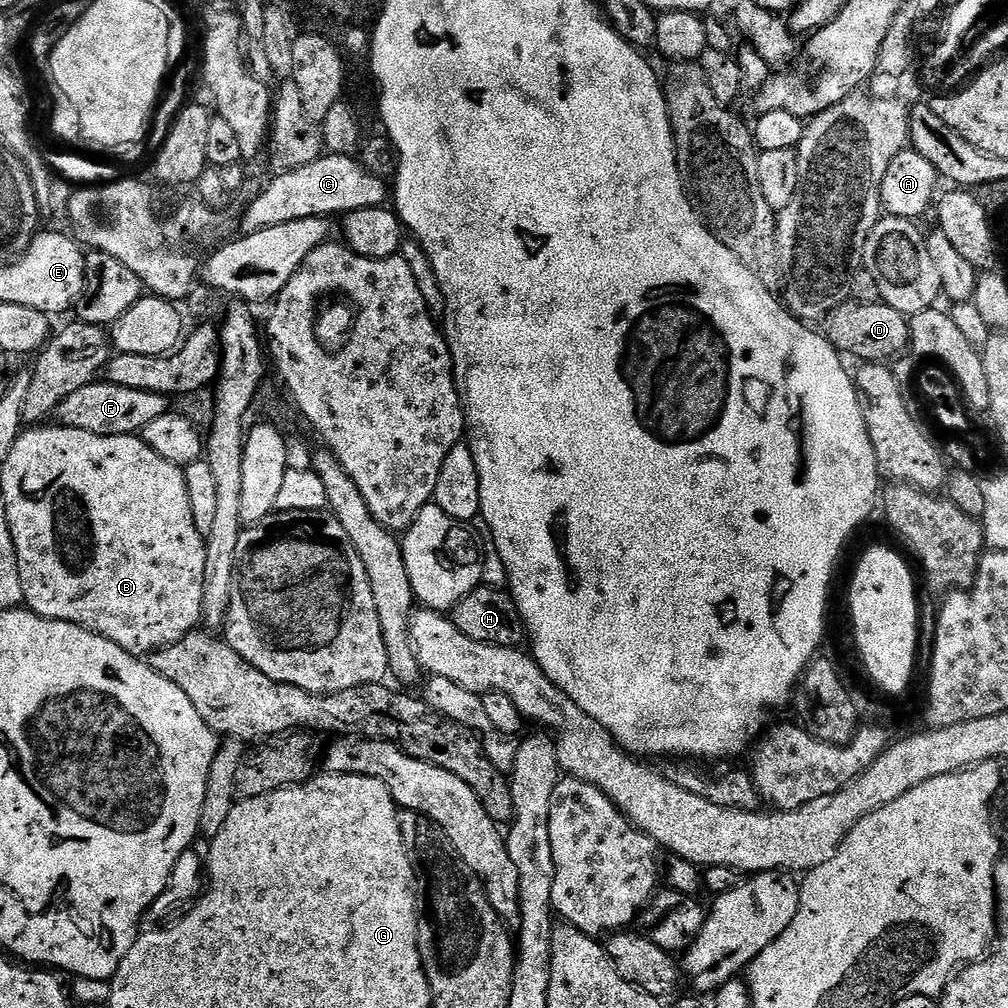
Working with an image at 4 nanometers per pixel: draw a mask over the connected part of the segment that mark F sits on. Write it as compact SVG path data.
M93 382L74 390L55 410L55 419L63 428L90 430L99 436L130 436L143 433L154 418L170 411L169 397L154 394L150 390L130 390L130 386L118 386L107 382Z

